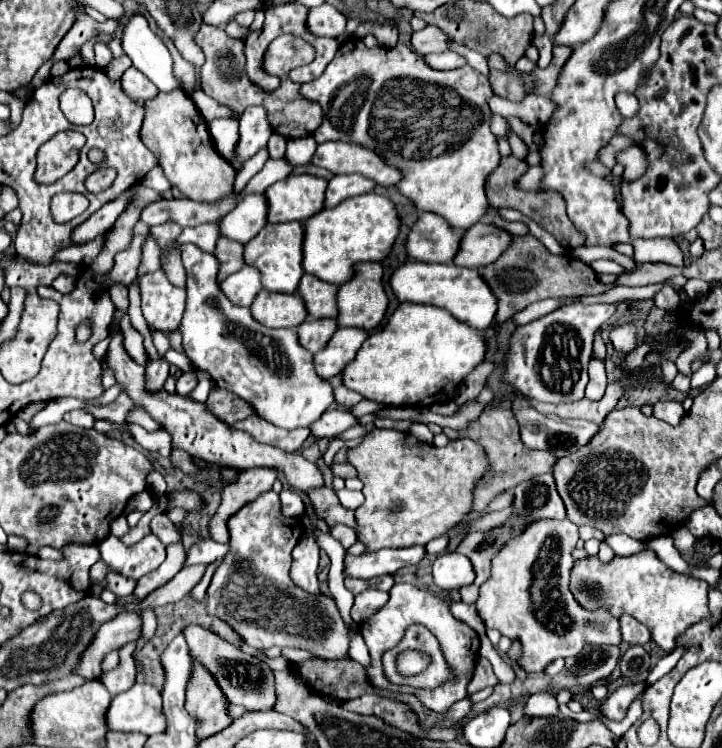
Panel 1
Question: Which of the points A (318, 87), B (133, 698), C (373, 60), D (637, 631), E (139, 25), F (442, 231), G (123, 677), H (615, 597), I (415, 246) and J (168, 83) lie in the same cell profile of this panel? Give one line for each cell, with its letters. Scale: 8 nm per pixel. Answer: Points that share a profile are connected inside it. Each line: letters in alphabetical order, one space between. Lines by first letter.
A C
B
D
E J
F I
G
H

